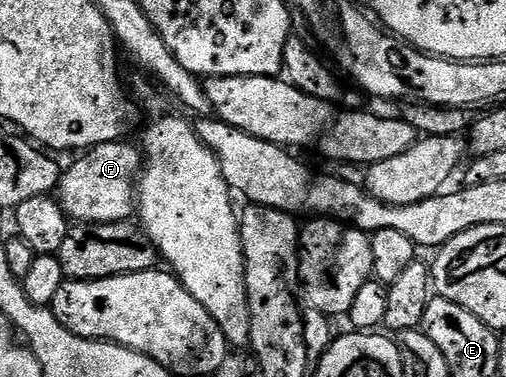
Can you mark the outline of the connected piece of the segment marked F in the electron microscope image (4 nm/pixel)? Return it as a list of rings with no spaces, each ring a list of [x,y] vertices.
[[[124,140],[112,141],[82,152],[70,169],[61,174],[61,183],[55,193],[65,214],[74,222],[94,225],[127,221],[134,216],[137,200],[137,183],[143,168],[143,153],[140,148],[125,145]]]

